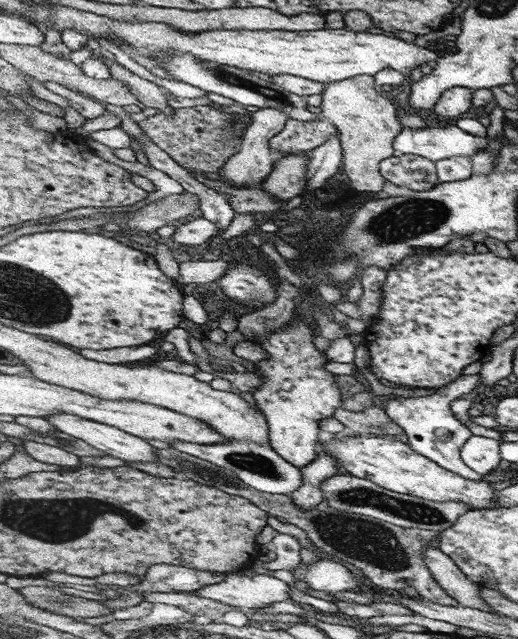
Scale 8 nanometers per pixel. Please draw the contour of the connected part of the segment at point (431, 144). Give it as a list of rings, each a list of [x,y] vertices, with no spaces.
[[[455,122],[444,127],[429,124],[426,128],[402,128],[394,141],[397,154],[421,155],[431,161],[453,156],[475,155],[479,148],[488,147],[488,137],[475,137]]]

